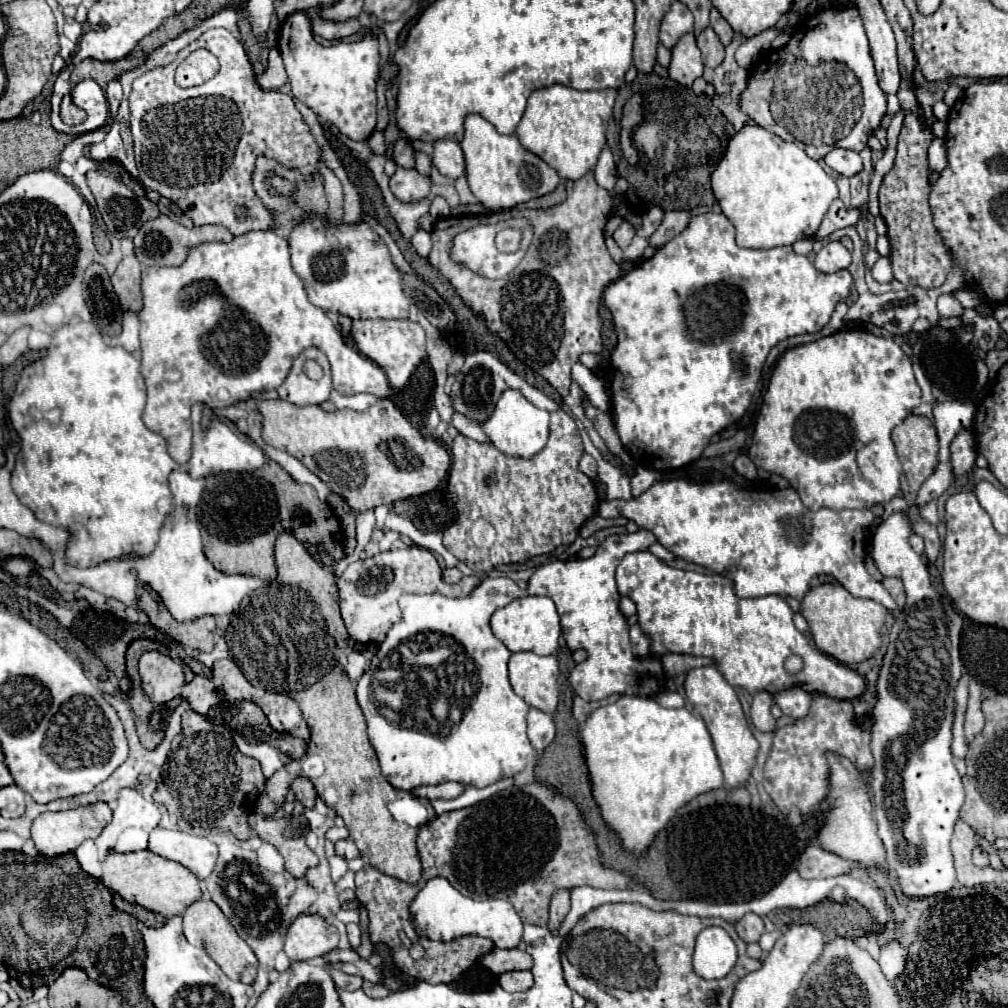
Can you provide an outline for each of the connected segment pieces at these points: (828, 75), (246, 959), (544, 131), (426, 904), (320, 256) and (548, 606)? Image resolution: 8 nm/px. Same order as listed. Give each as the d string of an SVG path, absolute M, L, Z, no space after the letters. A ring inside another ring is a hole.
M826 7L824 11L808 19L802 27L798 27L792 33L792 39L782 49L764 53L764 57L748 71L748 83L746 89L740 93L738 107L770 133L776 133L786 141L790 141L792 137L796 139L796 143L810 145L806 153L816 161L830 153L834 147L862 151L870 133L880 125L886 113L886 95L878 87L874 61L858 9Z
M194 901L184 917L184 935L192 945L202 945L206 949L206 953L218 963L218 967L234 981L242 981L242 983L252 983L256 979L256 971L258 971L258 959L254 955L254 951L246 945L246 941L234 931L232 923L228 921L228 917L220 911L220 907L214 901Z
M564 85L536 89L516 127L516 135L528 151L544 159L562 179L580 179L594 169L606 145L606 125L612 115L616 89L576 91Z
M442 877L428 879L428 883L418 891L416 899L412 901L410 913L416 923L416 933L436 941L452 941L454 937L462 935L480 935L492 939L494 947L512 949L522 939L522 921L507 900L462 895L450 885L448 879Z
M312 211L304 213L302 223L294 227L292 235L288 237L290 253L292 253L292 267L296 275L304 281L306 293L310 303L324 311L348 315L352 319L406 319L410 299L406 299L406 293L402 289L402 273L392 261L392 255L384 243L384 239L374 231L374 227L358 219L356 223L340 221L332 225L326 217L320 217Z
M522 597L512 601L510 605L494 611L490 619L490 627L494 635L512 651L532 651L536 655L554 655L558 649L561 626L556 605L550 597Z

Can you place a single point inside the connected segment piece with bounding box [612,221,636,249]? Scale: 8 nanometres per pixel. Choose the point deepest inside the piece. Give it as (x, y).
(623, 235)

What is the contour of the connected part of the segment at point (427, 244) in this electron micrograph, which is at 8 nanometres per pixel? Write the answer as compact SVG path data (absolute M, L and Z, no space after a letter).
M416 231L416 235L412 237L412 247L416 249L418 255L422 255L424 259L430 255L432 249L432 241L430 241L430 233L428 231Z

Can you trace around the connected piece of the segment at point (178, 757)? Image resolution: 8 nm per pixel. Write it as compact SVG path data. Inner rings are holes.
M196 711L184 713L182 733L172 741L172 751L168 753L164 783L190 825L202 829L222 827L232 831L240 841L246 841L252 835L248 815L254 813L254 803L262 793L266 779L260 763L238 751L226 727L210 723Z

